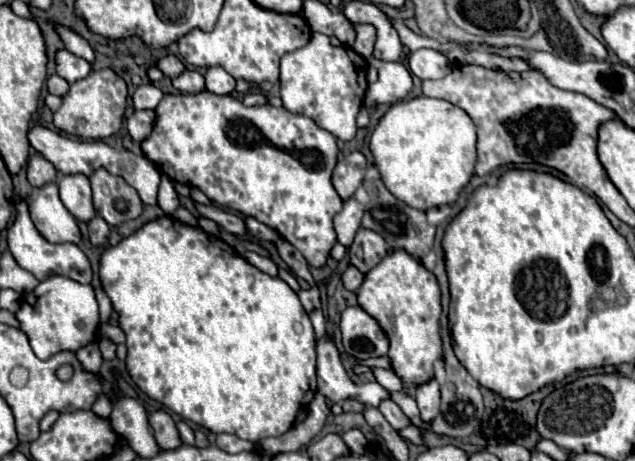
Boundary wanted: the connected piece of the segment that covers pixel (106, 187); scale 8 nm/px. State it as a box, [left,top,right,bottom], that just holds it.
[90,168,142,226]

